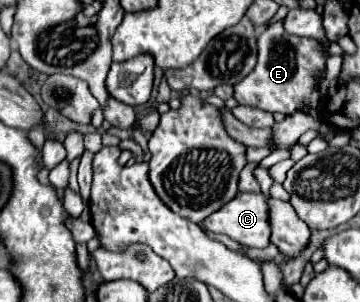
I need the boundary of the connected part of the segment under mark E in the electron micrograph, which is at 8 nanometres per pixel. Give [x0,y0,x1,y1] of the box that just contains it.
[234,22,326,114]

